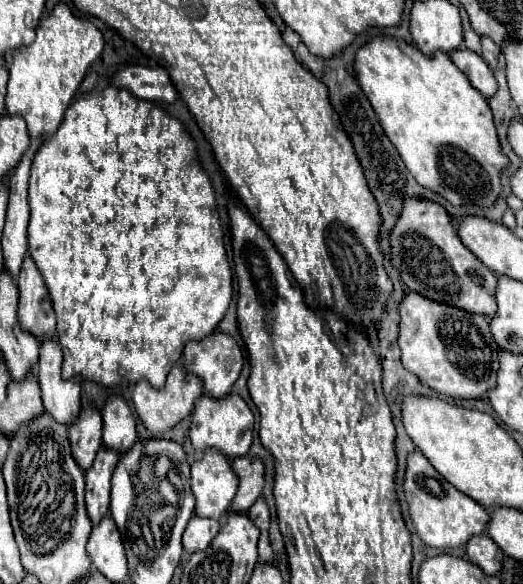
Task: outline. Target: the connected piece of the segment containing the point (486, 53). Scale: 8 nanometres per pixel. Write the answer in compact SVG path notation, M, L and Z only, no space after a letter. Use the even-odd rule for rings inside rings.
M480 36L480 42L482 42L482 58L492 66L492 68L496 68L496 58L498 58L498 54L500 54L500 46L498 44L494 44L490 38L486 38L486 36Z

